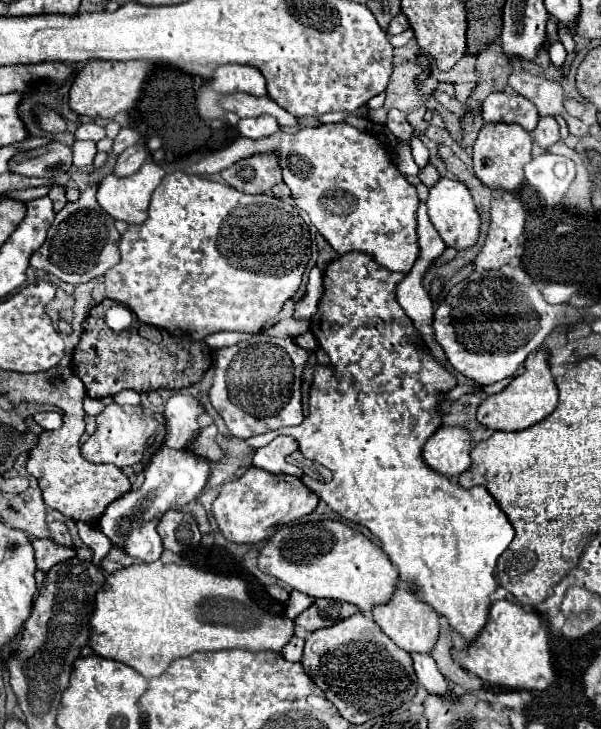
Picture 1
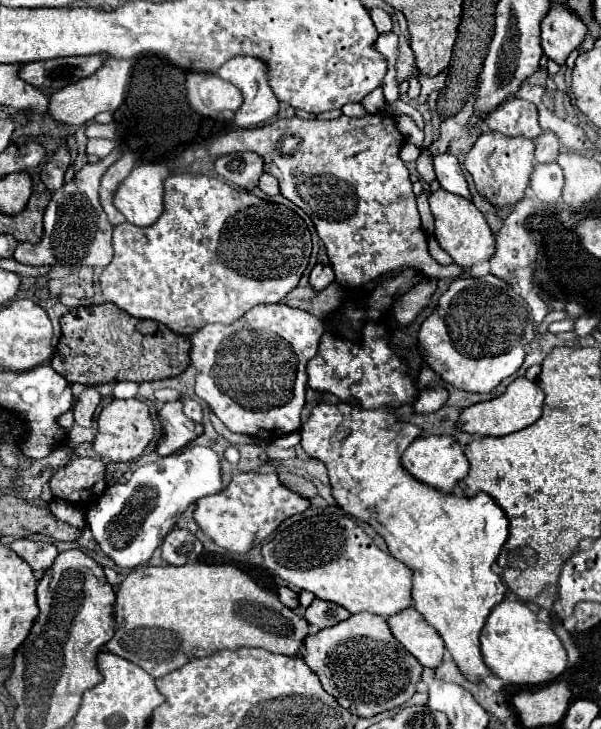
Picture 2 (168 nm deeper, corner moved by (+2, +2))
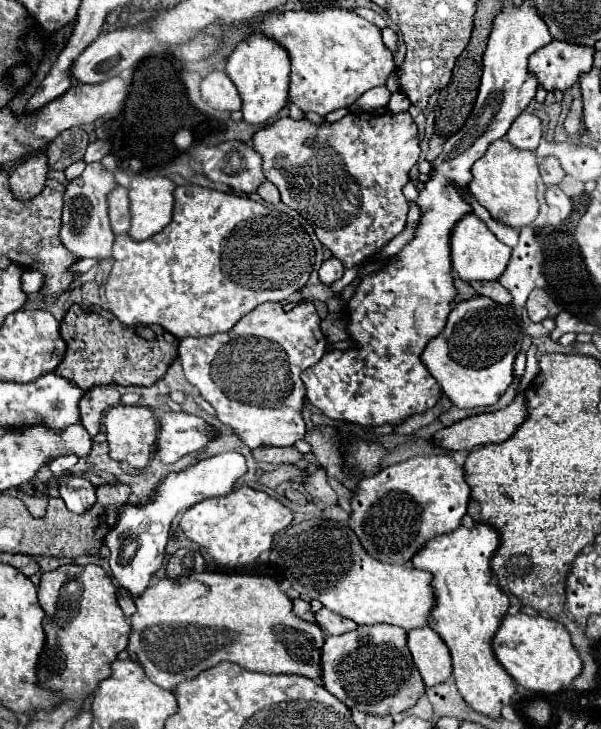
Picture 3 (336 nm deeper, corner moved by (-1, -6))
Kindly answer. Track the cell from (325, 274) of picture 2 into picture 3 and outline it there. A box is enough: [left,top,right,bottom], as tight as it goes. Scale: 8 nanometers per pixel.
[318,257,344,285]

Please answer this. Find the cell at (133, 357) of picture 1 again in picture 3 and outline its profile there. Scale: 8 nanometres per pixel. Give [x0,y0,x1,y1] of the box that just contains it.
[56,305,178,391]

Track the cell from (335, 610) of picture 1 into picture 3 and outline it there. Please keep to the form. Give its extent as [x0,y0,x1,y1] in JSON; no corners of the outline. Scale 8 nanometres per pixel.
[316,607,358,635]

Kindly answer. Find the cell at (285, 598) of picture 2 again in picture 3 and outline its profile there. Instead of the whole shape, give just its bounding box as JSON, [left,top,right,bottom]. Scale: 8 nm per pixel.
[294,599,316,623]

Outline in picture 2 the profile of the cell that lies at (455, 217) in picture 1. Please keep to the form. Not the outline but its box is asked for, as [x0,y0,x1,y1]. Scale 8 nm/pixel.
[429,189,495,267]

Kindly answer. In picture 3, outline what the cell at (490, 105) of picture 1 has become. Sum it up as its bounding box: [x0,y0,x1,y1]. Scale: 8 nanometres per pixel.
[506,113,542,151]

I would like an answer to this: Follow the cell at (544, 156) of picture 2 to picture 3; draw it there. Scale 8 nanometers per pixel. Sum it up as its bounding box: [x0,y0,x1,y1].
[540,157,566,185]

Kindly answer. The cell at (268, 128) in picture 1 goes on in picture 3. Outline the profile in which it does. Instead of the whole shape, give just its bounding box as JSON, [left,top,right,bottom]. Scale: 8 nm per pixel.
[226,33,290,125]

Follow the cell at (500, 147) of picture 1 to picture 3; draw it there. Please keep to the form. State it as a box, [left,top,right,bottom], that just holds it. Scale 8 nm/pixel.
[470,139,540,229]

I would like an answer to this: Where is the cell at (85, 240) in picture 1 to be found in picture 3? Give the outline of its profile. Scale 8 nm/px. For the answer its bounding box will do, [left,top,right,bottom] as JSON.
[62,163,116,259]

